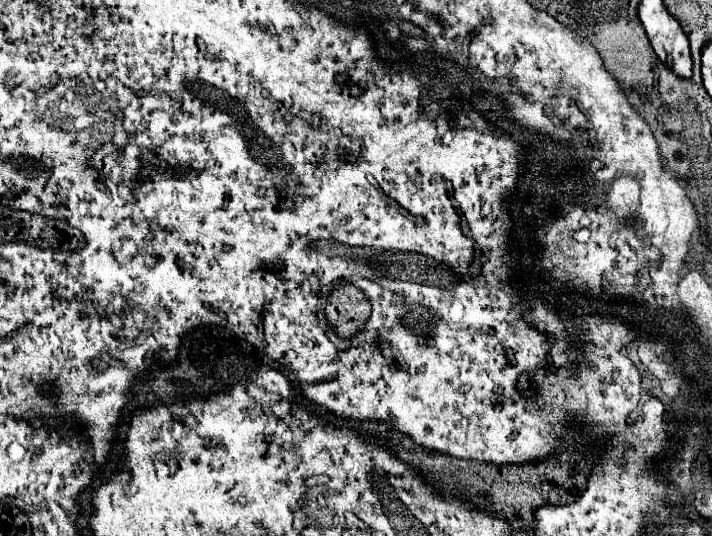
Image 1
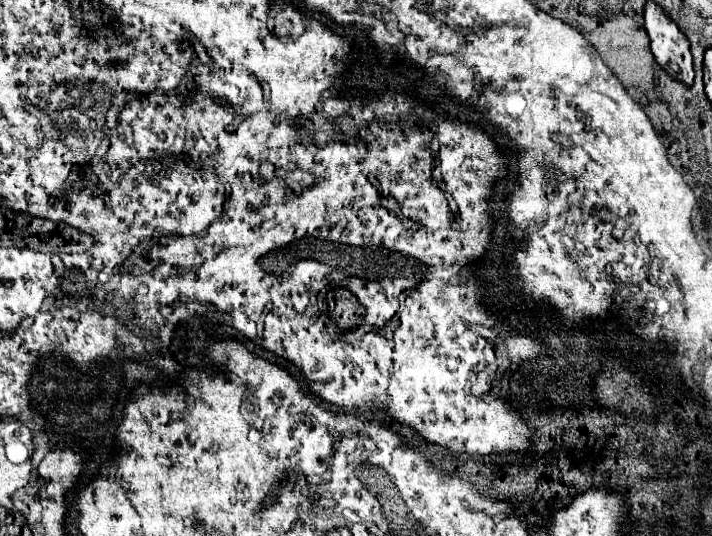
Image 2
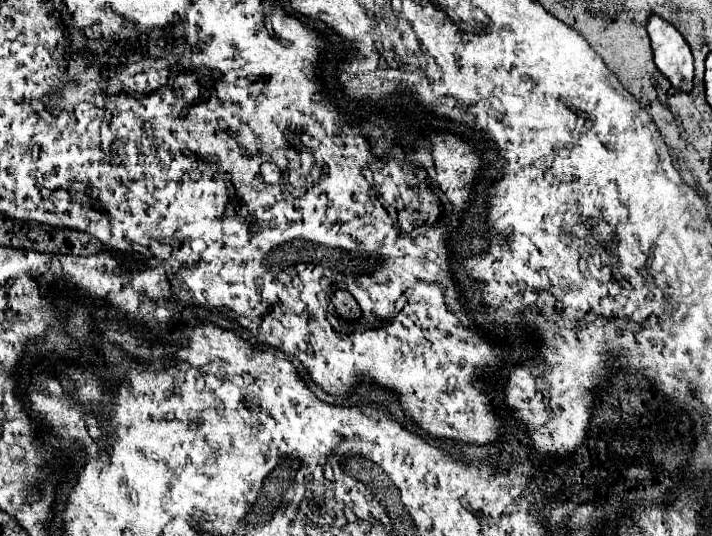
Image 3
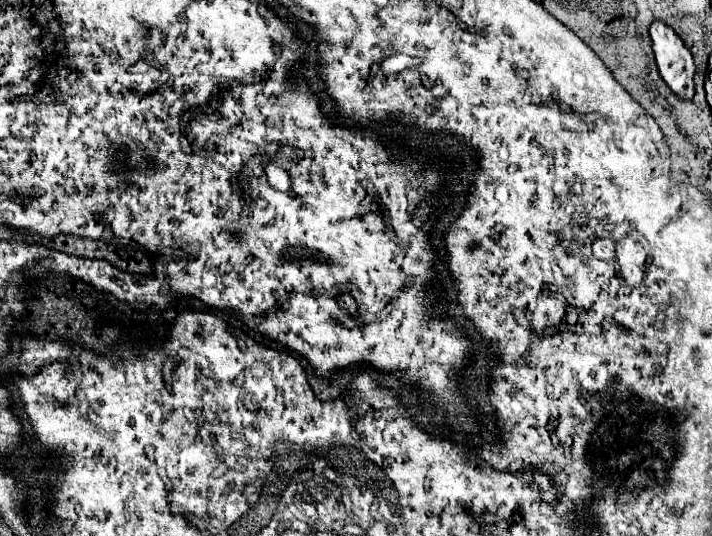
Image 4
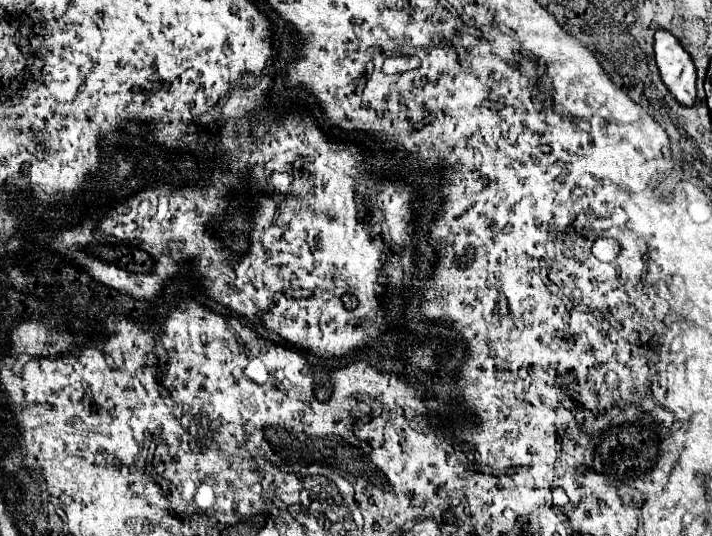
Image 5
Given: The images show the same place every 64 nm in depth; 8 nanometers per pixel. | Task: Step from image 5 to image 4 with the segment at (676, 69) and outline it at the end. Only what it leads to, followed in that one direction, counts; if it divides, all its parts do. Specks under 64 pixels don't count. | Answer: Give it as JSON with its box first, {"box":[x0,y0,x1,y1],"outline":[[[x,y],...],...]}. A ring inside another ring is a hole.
{"box":[650,20,696,100],"outline":[[[658,20],[650,24],[650,38],[660,76],[676,96],[690,100],[694,96],[692,78],[696,70],[690,50],[672,28]]]}

